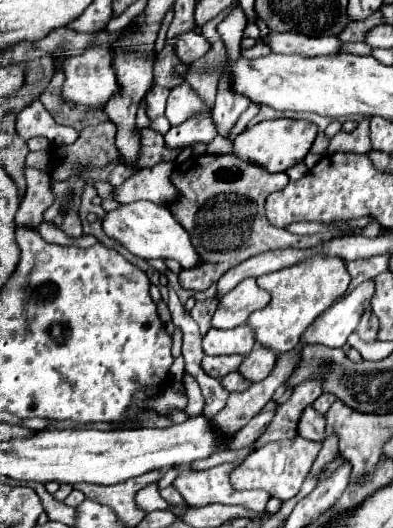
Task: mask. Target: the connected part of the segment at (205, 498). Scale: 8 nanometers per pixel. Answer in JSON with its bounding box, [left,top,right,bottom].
[174,463,270,511]

